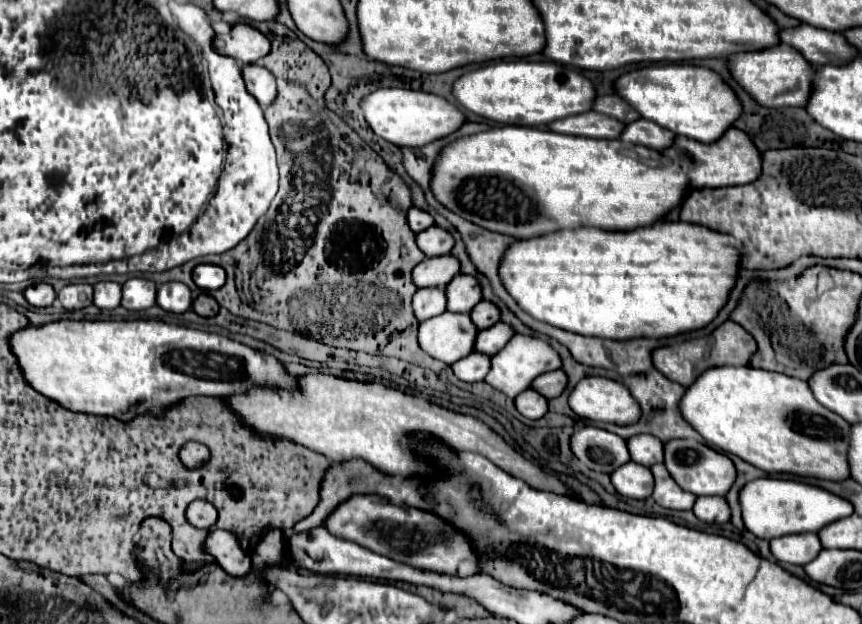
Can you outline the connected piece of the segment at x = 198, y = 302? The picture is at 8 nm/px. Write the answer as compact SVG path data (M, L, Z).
M202 293L202 295L198 295L198 297L194 299L192 309L194 309L198 315L202 315L202 317L214 317L214 315L218 313L220 305L214 301L214 297Z

